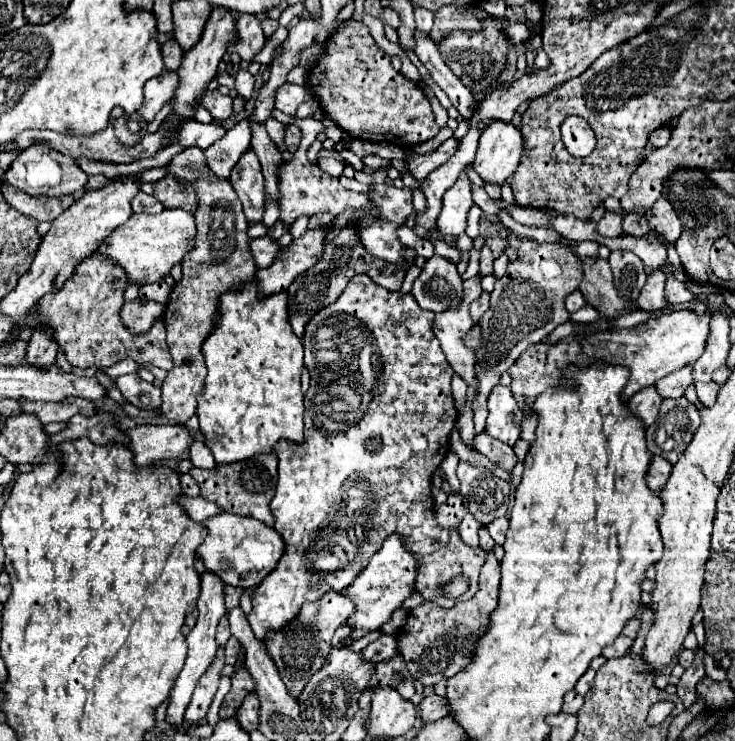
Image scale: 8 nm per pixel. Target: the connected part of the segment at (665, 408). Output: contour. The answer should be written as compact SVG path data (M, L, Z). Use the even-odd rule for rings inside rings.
M686 397L664 399L656 421L648 427L648 451L668 459L672 465L684 453L700 427L700 413Z

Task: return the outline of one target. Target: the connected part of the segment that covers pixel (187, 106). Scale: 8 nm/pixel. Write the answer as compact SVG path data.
M212 7L208 23L204 27L204 37L200 37L200 43L196 43L196 47L192 47L192 51L186 51L184 61L178 69L180 75L180 85L174 93L174 113L190 119L192 117L192 107L196 101L202 99L206 85L215 78L218 64L224 57L229 48L235 46L239 41L236 32L236 17L232 11L226 11L224 7Z

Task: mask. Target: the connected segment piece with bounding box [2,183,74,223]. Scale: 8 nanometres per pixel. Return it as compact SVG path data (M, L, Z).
M2 185L4 189L4 199L6 203L10 203L16 211L20 211L22 215L36 219L38 223L52 223L60 213L64 213L64 209L68 209L74 199L72 197L64 197L64 199L48 199L48 197L30 197L24 191L12 187L12 185Z

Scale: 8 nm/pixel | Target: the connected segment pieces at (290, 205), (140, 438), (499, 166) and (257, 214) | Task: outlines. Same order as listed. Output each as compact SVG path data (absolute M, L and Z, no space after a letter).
M304 145L298 147L298 151L294 153L292 161L284 161L280 167L280 219L288 225L292 225L300 215L308 215L312 217L314 213L332 213L338 215L342 213L346 207L366 207L368 209L368 195L364 193L352 193L346 191L338 177L328 175L326 171L322 171L316 163L310 163L306 157L306 149Z
M140 425L130 429L128 435L136 465L152 465L158 459L186 457L196 439L204 441L200 431L194 435L186 425Z
M510 121L490 123L480 137L480 147L474 159L474 171L492 183L504 183L520 165L524 155L524 135Z
M248 149L232 169L230 183L244 205L248 223L260 223L264 215L264 177L252 149Z

